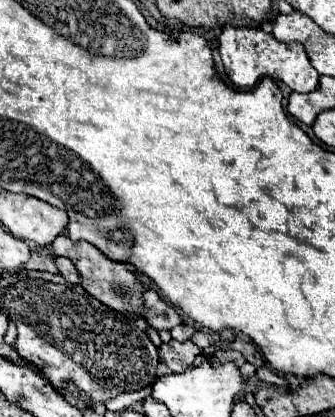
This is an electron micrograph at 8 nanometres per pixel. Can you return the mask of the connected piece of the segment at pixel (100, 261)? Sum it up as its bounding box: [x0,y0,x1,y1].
[52,233,146,317]

